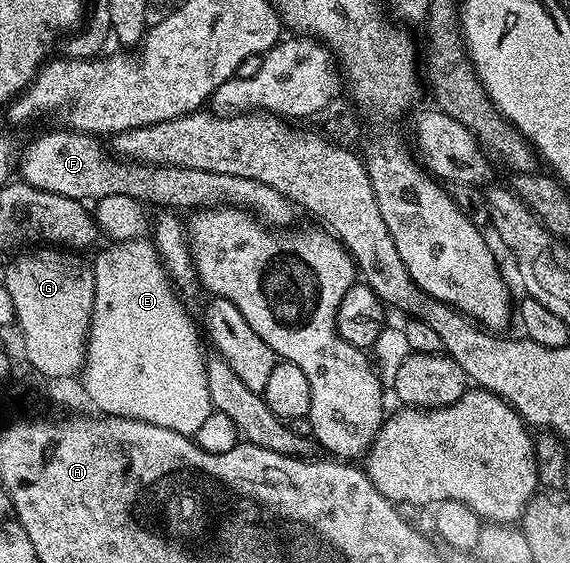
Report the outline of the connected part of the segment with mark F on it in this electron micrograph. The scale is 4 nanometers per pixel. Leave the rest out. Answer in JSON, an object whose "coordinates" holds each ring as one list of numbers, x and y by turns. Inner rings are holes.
{"coordinates":[[62,129,63,131,51,131,48,135,39,135,31,144,24,146,17,168,22,182,37,188,38,191,48,191,54,195,60,195,66,199,80,201,98,201,105,197,124,195,133,197,144,205,157,203,161,209,179,209,175,207,191,207,190,209,202,209,205,207,241,207,250,211,264,224,274,228,283,229,287,223,297,214,291,200,286,199,277,189,265,185,261,181,253,181,249,177,233,177,229,173,209,173,201,169,185,169,184,167,157,167,154,163,136,163,125,158,112,157,105,150,98,138,93,135,84,135,82,131]]}

